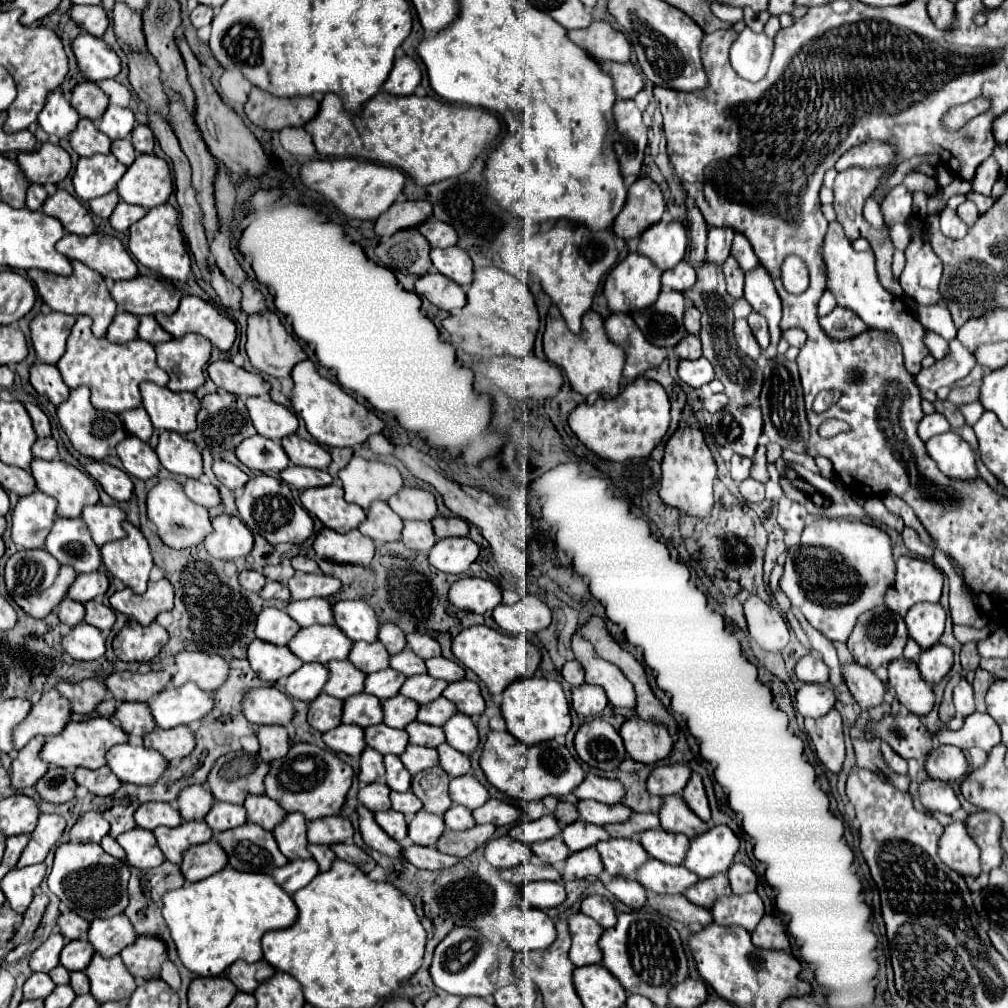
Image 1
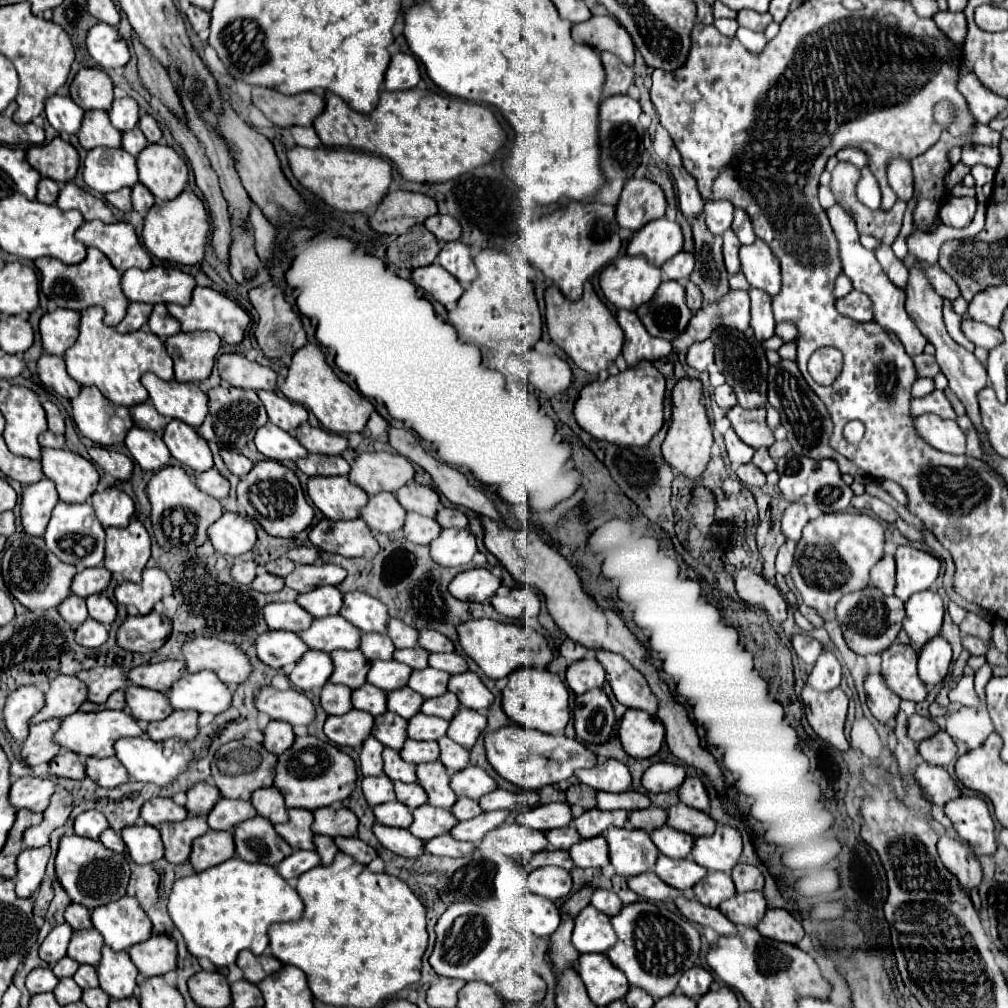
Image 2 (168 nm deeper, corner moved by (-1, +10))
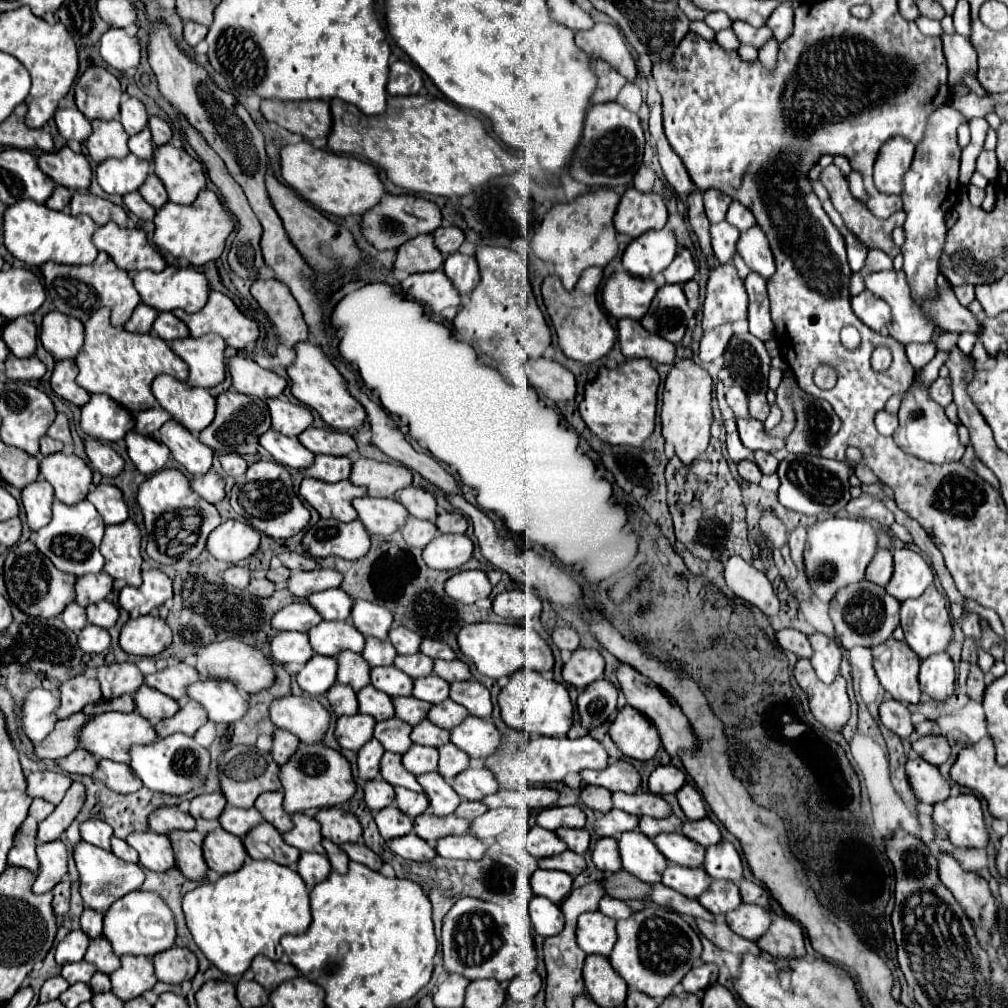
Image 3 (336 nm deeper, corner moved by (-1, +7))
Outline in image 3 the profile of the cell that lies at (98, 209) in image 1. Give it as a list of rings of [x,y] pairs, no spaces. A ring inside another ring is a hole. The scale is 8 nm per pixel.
[[[131,192],[131,194],[123,196],[123,204],[127,210],[131,210],[141,220],[153,220],[153,216],[155,216],[155,210],[141,198],[139,192]]]

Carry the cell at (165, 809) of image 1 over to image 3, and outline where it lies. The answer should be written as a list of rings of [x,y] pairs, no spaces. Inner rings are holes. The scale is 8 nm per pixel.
[[[161,806],[149,816],[149,828],[159,834],[167,834],[171,830],[193,830],[195,820],[191,814],[181,812],[175,806]]]

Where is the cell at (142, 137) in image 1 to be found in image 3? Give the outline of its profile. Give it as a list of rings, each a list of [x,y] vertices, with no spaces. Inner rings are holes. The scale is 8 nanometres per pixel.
[[[151,116],[151,118],[149,118],[149,130],[151,130],[153,142],[155,142],[157,146],[167,144],[169,138],[171,138],[171,128],[169,128],[169,124],[167,124],[165,120],[161,120],[159,116]]]

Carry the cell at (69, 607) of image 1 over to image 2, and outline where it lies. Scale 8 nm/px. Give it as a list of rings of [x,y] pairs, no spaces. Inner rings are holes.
[[[69,595],[57,609],[59,609],[61,617],[63,617],[67,623],[71,623],[73,627],[81,625],[81,623],[89,617],[89,615],[87,615],[87,607],[85,607],[85,599],[81,599],[81,597],[77,597],[77,595]]]

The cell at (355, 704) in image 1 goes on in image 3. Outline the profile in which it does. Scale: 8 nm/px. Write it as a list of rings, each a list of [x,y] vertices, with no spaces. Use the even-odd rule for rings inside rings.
[[[371,684],[357,692],[357,700],[359,700],[359,712],[369,714],[375,720],[387,720],[395,714],[391,698],[385,696],[383,692],[375,690]]]

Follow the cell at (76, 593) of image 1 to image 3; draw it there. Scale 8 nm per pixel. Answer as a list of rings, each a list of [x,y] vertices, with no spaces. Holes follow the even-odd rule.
[[[105,572],[83,574],[81,578],[77,578],[77,584],[75,584],[77,604],[89,606],[99,600],[105,600],[107,594],[111,592],[111,586],[113,586],[113,578]]]

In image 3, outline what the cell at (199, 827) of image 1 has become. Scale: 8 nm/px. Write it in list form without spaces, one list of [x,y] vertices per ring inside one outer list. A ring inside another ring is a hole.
[[[173,830],[167,834],[173,854],[175,854],[175,868],[189,880],[201,880],[205,878],[207,864],[201,854],[201,844],[203,844],[203,834],[191,830]]]

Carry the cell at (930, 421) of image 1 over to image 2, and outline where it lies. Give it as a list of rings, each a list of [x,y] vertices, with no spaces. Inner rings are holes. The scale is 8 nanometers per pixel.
[[[935,389],[933,393],[925,395],[925,397],[919,397],[919,399],[911,399],[911,407],[909,407],[911,415],[917,417],[917,415],[923,415],[923,413],[935,413],[939,417],[945,417],[945,419],[957,419],[951,403],[947,401],[945,393]]]

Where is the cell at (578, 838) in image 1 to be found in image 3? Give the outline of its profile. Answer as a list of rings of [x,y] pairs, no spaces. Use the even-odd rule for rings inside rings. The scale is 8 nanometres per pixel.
[[[613,808],[613,810],[605,812],[605,814],[601,814],[593,822],[593,830],[595,830],[595,834],[599,838],[603,838],[603,836],[619,836],[621,832],[637,830],[637,816]]]

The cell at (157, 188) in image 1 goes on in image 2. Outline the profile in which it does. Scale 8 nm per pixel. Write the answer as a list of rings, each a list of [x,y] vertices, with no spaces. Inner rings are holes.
[[[147,145],[139,157],[139,181],[153,191],[159,203],[175,199],[189,183],[185,159],[169,145]]]

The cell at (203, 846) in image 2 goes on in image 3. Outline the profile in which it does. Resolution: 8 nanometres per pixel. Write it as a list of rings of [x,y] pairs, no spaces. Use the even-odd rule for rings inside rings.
[[[215,828],[203,840],[203,858],[217,874],[229,874],[241,868],[247,854],[239,836],[233,836],[223,828]]]

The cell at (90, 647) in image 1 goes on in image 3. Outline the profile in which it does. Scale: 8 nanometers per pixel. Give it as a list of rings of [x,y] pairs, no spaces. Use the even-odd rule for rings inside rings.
[[[87,624],[79,632],[79,646],[87,654],[103,652],[109,646],[109,642],[111,642],[111,638],[109,638],[109,632],[105,628],[97,628],[93,624]]]

